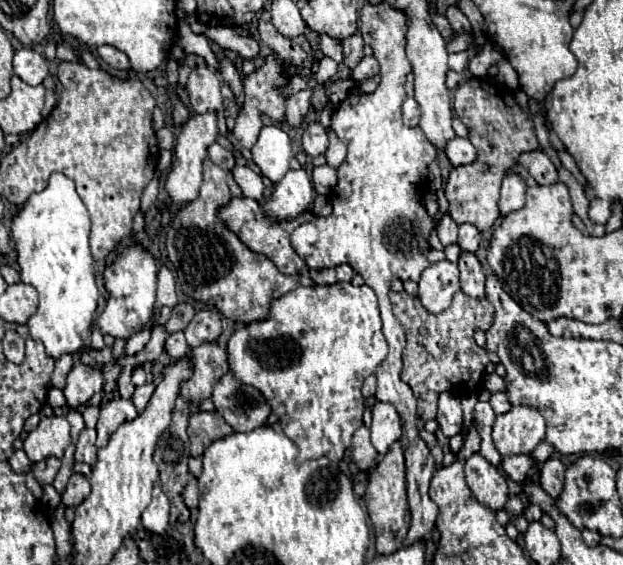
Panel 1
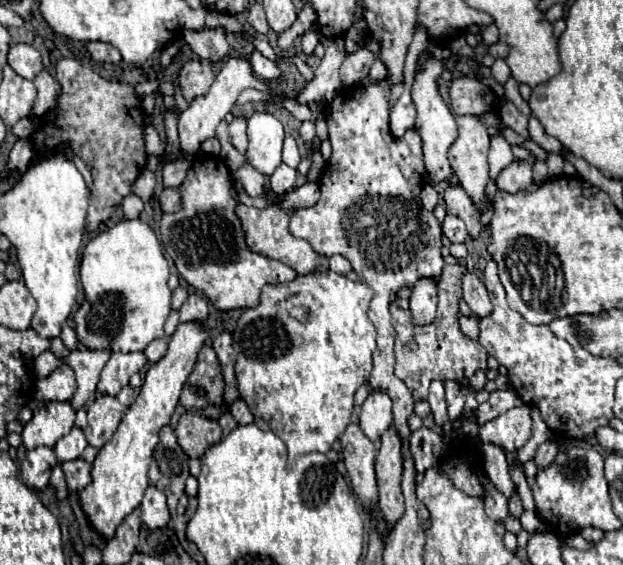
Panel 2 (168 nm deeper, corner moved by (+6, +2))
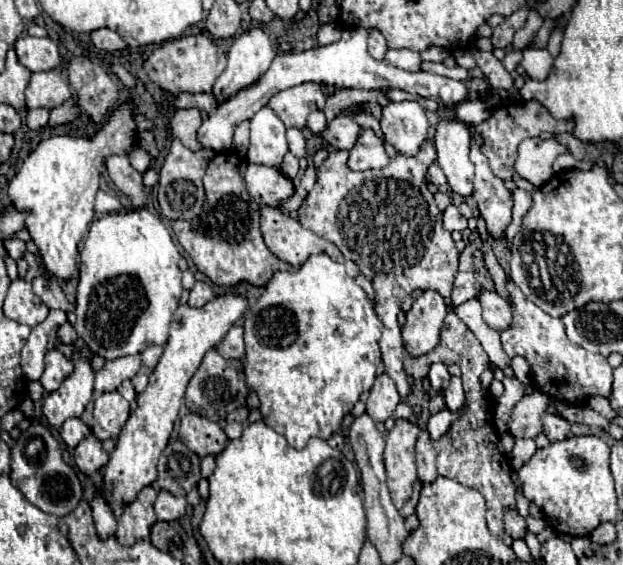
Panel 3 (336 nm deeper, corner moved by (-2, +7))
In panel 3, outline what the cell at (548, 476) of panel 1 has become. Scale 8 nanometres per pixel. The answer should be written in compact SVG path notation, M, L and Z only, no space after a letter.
M546 412L546 414L542 416L542 424L544 424L544 432L546 432L546 436L550 438L550 442L564 440L564 438L568 436L570 424L568 424L562 416L556 416L556 414Z

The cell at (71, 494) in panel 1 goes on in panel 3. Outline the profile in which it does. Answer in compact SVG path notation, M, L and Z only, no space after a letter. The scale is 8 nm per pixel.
M90 434L86 436L74 450L74 458L76 458L76 464L78 468L84 472L84 474L94 474L98 472L102 466L106 466L108 462L108 452L102 448L102 442Z

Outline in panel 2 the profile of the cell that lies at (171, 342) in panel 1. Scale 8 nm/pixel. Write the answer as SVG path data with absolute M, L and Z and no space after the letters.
M154 339L154 341L144 349L144 355L148 357L148 361L156 363L156 361L160 361L160 357L164 357L166 351L168 351L168 341L166 341L166 339Z

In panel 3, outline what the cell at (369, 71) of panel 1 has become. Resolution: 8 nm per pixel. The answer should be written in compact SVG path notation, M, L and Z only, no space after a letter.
M370 28L368 30L368 52L370 52L370 56L376 60L384 60L386 50L388 50L386 38L376 28Z

